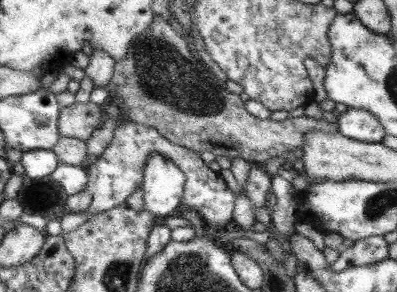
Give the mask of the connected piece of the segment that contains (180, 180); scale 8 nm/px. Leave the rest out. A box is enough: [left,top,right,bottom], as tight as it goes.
[142,151,186,220]

